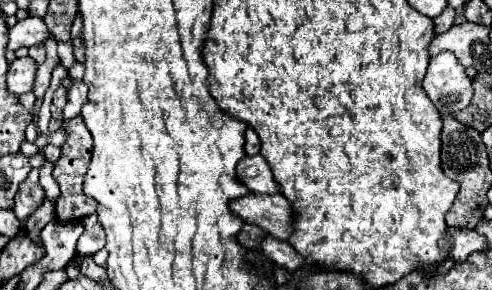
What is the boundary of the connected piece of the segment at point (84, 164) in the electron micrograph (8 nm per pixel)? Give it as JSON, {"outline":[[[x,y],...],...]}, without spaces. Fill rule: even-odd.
{"outline":[[[76,116],[76,120],[70,120],[68,124],[64,124],[64,130],[68,132],[68,140],[66,144],[62,146],[62,156],[60,160],[54,164],[54,180],[58,182],[60,186],[60,196],[58,200],[54,202],[54,208],[56,208],[56,220],[60,224],[70,224],[74,220],[82,220],[90,214],[96,212],[98,204],[96,200],[88,198],[84,192],[82,192],[82,184],[84,184],[84,176],[86,176],[86,170],[88,170],[88,164],[92,160],[92,134],[88,132],[84,120],[80,116]]]}

